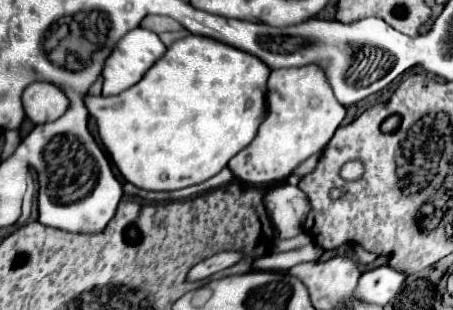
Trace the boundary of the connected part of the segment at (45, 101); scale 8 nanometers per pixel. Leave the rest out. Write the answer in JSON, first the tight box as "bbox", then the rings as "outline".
{"bbox":[23,82,69,124],"outline":[[[33,82],[23,92],[25,114],[33,124],[53,122],[63,116],[69,108],[67,96],[47,82]]]}

